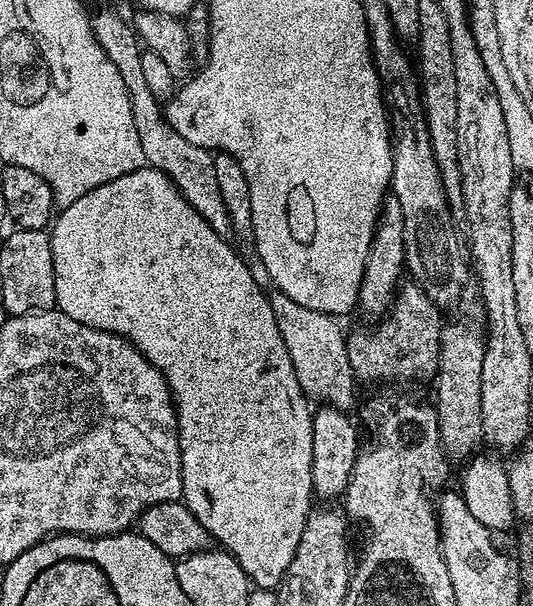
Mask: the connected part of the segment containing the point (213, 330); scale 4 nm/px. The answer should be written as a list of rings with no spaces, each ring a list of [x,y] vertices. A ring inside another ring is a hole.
[[[151,167],[130,171],[130,175],[102,183],[102,187],[86,191],[82,199],[74,199],[74,203],[63,206],[50,226],[50,236],[54,255],[55,308],[70,315],[70,319],[78,319],[78,323],[86,323],[95,329],[125,337],[151,365],[158,367],[172,392],[172,404],[177,411],[184,504],[194,515],[194,519],[198,519],[198,523],[206,527],[209,538],[232,556],[240,564],[242,571],[246,571],[249,582],[255,588],[275,590],[284,580],[290,559],[294,559],[298,539],[302,539],[302,527],[306,527],[306,519],[314,508],[310,475],[313,410],[308,398],[300,390],[298,375],[294,375],[294,363],[290,363],[290,351],[286,351],[282,331],[278,331],[278,323],[274,323],[274,311],[270,311],[268,294],[262,287],[258,287],[258,283],[254,283],[254,275],[250,275],[248,270],[248,261],[240,258],[227,245],[229,242],[220,237],[218,231],[214,231],[214,227],[210,227],[210,223],[206,223],[206,219],[202,219],[202,215],[198,215],[194,207],[190,207],[190,203],[186,203],[168,174]]]

